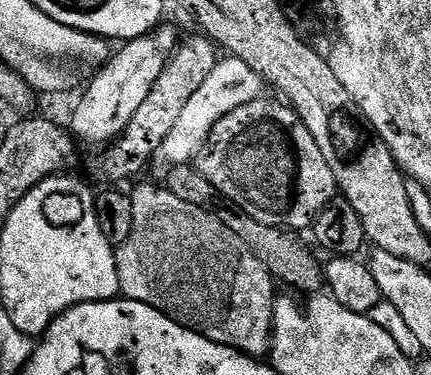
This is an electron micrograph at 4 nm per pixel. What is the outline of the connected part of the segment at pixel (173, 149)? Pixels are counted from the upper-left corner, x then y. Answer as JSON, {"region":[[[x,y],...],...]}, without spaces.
{"region":[[[235,58],[217,59],[214,70],[210,70],[209,76],[206,77],[206,82],[202,82],[202,87],[192,95],[190,102],[186,102],[178,122],[174,122],[174,128],[170,130],[170,134],[166,134],[158,153],[159,159],[164,159],[165,165],[168,166],[192,164],[213,126],[226,114],[238,110],[238,106],[259,99],[262,94],[260,87],[260,75],[250,70],[246,62]]]}

